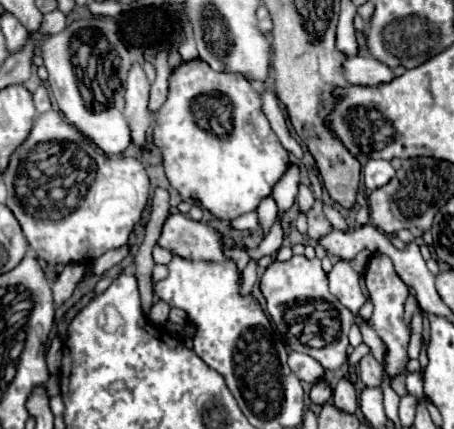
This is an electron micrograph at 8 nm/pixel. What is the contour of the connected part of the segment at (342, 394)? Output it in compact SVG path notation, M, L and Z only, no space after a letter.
M342 379L334 389L334 405L344 413L354 413L358 409L358 397L354 385L348 379Z

